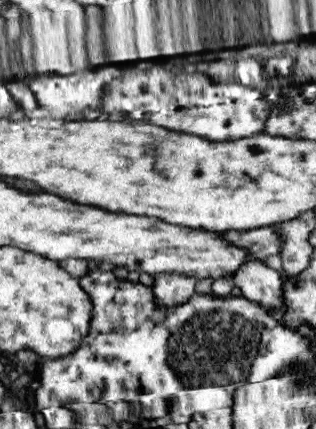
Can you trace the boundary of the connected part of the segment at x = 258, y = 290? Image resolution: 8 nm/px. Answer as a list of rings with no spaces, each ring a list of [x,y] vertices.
[[[246,260],[234,270],[232,278],[242,290],[242,296],[268,306],[280,300],[280,274],[260,260]]]

